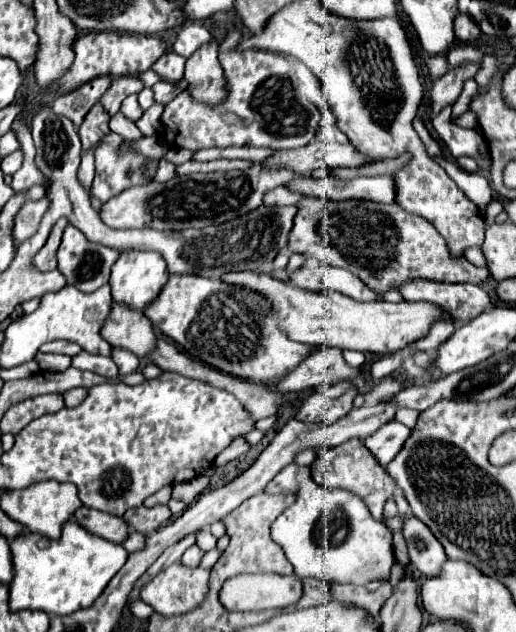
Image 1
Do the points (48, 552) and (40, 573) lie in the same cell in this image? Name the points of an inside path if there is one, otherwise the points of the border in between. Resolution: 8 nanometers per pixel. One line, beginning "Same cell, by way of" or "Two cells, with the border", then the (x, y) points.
Same cell, by way of (44, 562)

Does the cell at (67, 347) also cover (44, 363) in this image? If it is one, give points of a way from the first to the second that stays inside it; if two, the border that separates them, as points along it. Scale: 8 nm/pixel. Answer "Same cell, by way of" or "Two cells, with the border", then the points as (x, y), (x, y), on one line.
Two cells, with the border (39, 352), (69, 355), (71, 358)

